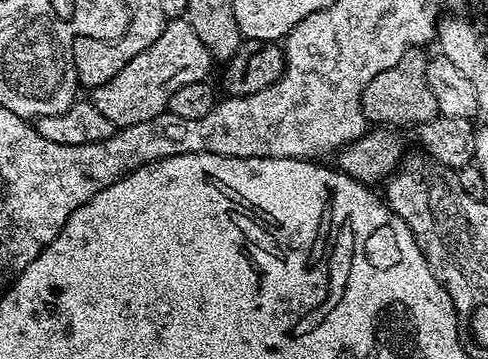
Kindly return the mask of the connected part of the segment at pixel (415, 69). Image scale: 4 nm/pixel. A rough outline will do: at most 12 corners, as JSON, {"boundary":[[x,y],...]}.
{"boundary":[[410,47],[365,85],[368,124],[415,129],[440,115],[428,52]]}

